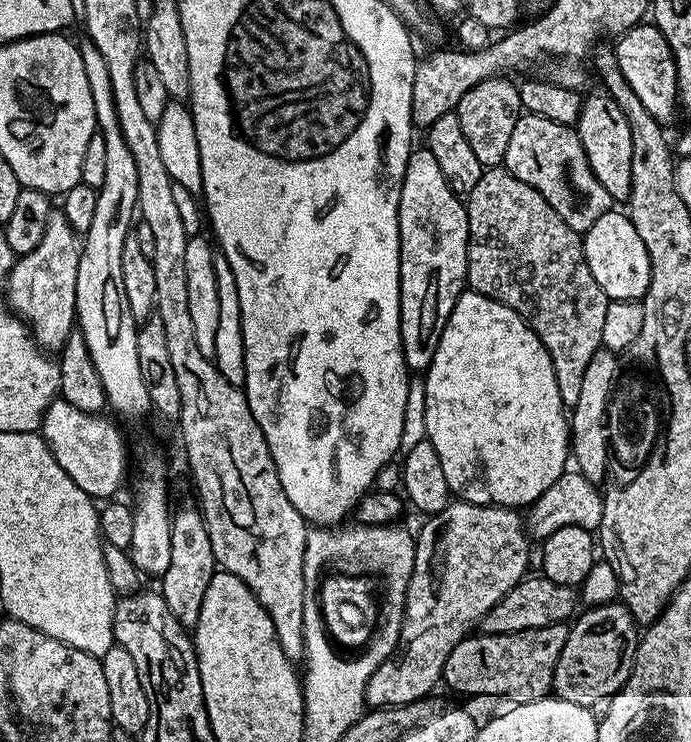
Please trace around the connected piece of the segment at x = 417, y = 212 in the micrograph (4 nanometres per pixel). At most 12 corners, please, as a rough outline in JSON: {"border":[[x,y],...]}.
{"border":[[427,146],[400,195],[400,337],[427,373],[465,291],[468,209]]}

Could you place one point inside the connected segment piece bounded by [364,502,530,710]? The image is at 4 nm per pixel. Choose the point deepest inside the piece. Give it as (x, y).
(468, 557)

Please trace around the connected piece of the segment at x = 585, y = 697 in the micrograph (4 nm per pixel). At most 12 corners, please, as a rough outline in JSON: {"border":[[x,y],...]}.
{"border":[[623,602],[571,621],[552,692],[591,708],[636,661]]}

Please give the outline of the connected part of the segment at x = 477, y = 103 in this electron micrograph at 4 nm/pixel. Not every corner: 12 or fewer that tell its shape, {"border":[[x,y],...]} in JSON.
{"border":[[503,75],[466,90],[454,111],[483,168],[501,167],[522,115]]}

